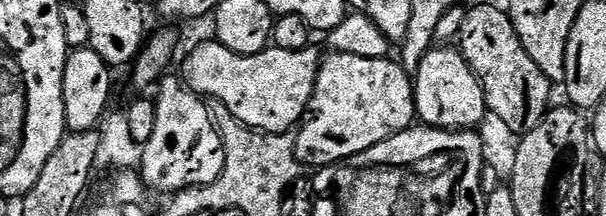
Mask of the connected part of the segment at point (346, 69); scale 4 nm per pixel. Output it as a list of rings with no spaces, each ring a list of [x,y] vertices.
[[[335,52],[329,55],[323,59],[312,102],[299,123],[300,134],[295,135],[296,155],[305,167],[334,166],[345,158],[353,158],[374,148],[374,144],[401,134],[418,118],[414,82],[399,61]]]

